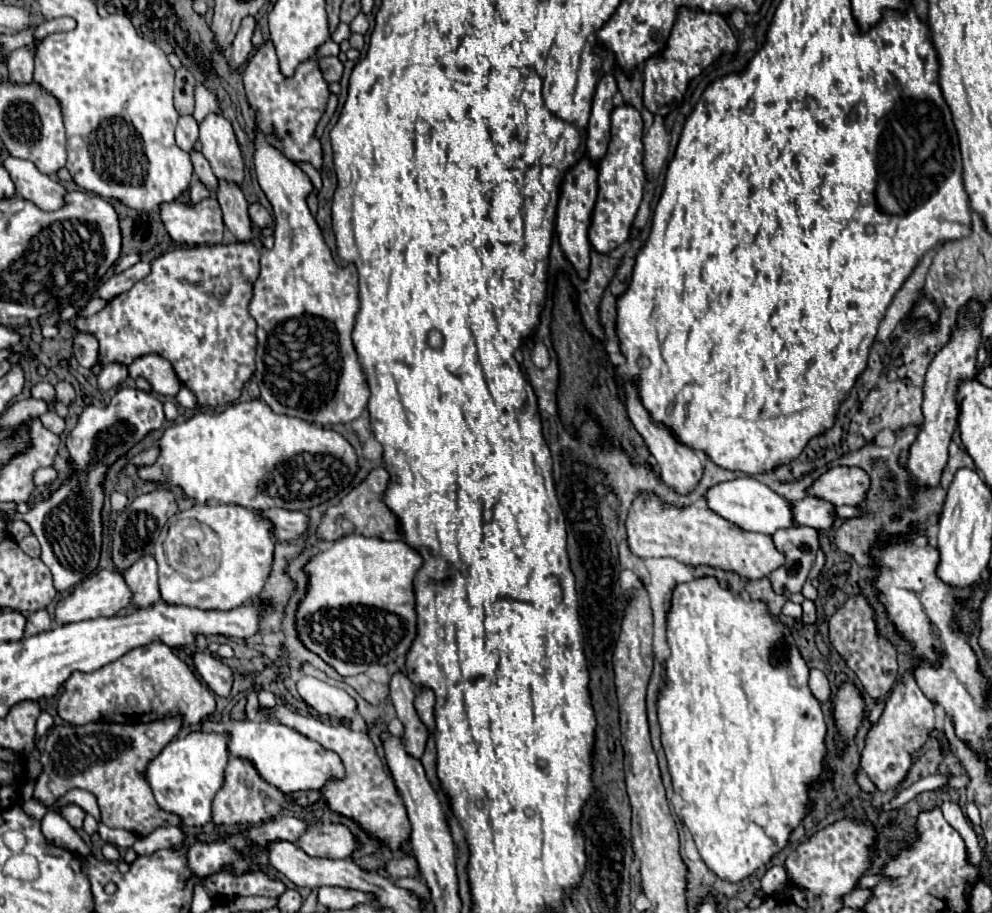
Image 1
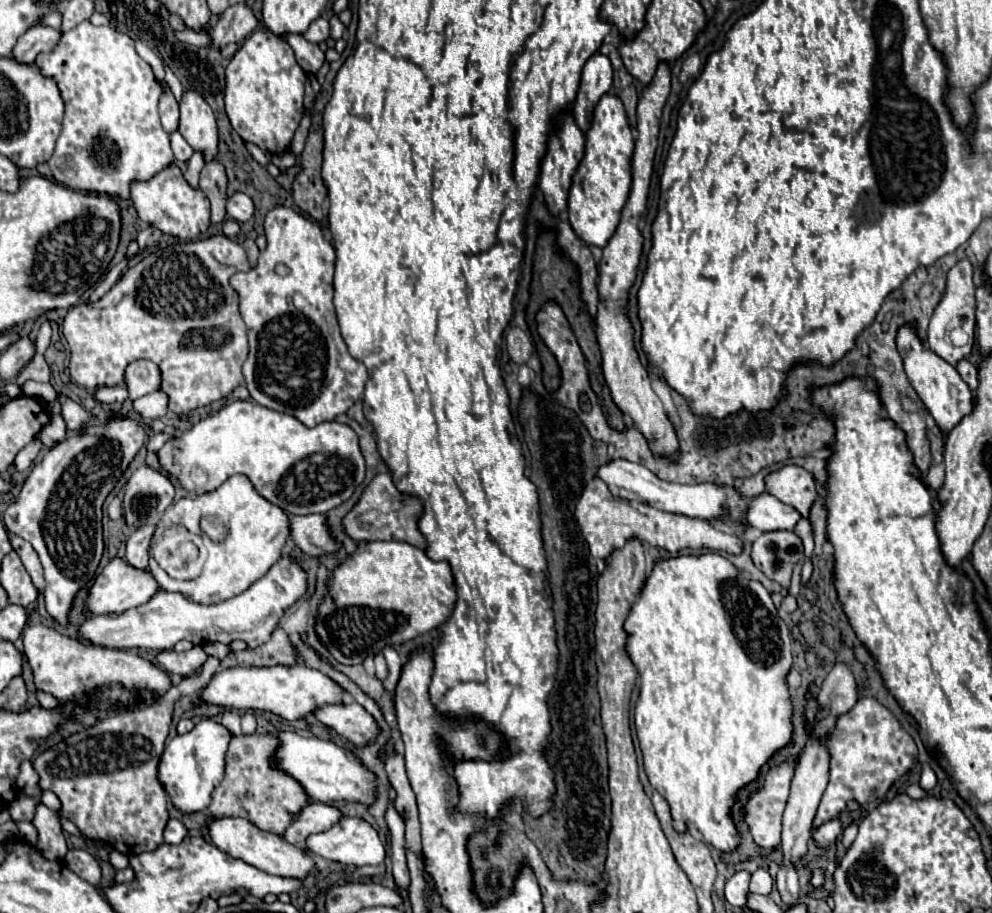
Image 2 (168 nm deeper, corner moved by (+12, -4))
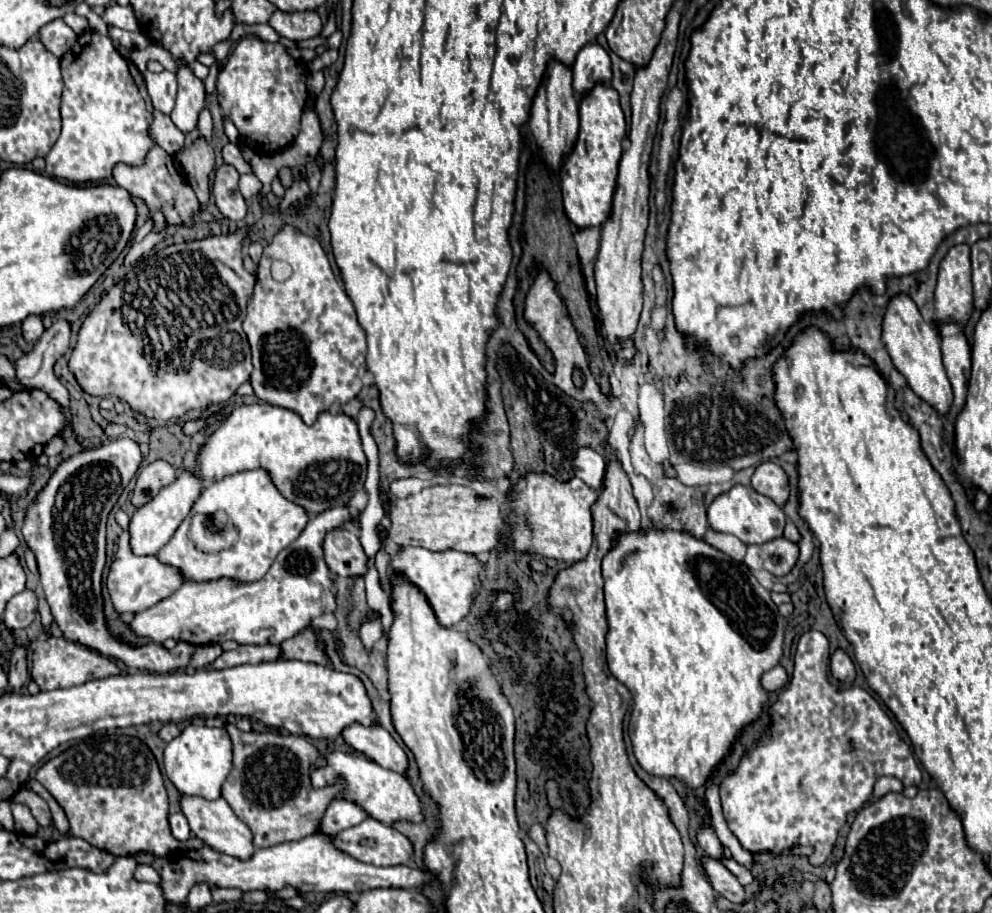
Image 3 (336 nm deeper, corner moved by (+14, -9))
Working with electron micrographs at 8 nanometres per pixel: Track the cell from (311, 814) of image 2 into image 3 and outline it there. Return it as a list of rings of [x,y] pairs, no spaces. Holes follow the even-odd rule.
[[[342,797],[342,799],[336,799],[326,809],[322,823],[320,823],[320,831],[334,837],[336,833],[340,833],[344,829],[362,823],[366,817],[368,817],[368,813],[364,813],[364,809],[360,809],[360,805]]]

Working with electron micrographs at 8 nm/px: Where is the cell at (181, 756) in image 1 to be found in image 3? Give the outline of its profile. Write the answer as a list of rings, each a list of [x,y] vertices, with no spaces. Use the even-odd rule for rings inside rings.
[[[188,725],[182,733],[172,739],[164,749],[164,767],[170,781],[180,793],[198,795],[204,799],[220,797],[222,783],[232,771],[232,741],[228,733],[220,727],[206,725]]]

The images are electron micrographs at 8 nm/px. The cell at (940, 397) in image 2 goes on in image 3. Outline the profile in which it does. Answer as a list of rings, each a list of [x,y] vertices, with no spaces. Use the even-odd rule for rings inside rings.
[[[906,293],[894,295],[886,305],[886,313],[882,321],[882,341],[896,369],[906,377],[912,391],[920,395],[926,403],[930,403],[940,415],[944,415],[952,403],[952,387],[942,365],[940,339],[934,327],[920,315],[916,303]]]

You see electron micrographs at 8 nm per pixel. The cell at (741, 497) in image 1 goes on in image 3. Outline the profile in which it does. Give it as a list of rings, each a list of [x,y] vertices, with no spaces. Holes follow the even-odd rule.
[[[578,449],[576,457],[572,457],[572,469],[576,477],[580,477],[588,487],[600,491],[602,489],[602,479],[606,471],[606,457],[596,453],[594,449]]]

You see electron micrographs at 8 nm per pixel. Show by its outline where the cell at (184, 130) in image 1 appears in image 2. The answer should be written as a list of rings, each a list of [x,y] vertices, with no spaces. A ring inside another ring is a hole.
[[[164,92],[160,98],[160,120],[168,134],[178,130],[178,102],[174,100],[172,92]]]

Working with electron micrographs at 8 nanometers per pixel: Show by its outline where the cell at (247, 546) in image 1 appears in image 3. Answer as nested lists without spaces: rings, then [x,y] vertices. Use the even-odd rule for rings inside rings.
[[[252,469],[228,475],[220,481],[210,483],[198,501],[194,503],[190,515],[182,521],[174,537],[164,545],[164,549],[158,553],[162,563],[174,565],[182,571],[186,581],[210,581],[220,577],[232,577],[238,581],[258,581],[264,577],[264,573],[270,569],[276,555],[286,549],[296,537],[302,533],[302,529],[308,523],[306,509],[300,509],[300,505],[288,501],[276,485],[272,485],[272,477],[264,473],[264,469]],[[224,511],[224,515],[207,517],[194,513],[216,513]],[[210,520],[221,533],[228,524],[233,526],[229,535],[237,535],[234,545],[228,549],[203,552],[195,543],[193,535],[197,532],[205,532],[205,522]]]

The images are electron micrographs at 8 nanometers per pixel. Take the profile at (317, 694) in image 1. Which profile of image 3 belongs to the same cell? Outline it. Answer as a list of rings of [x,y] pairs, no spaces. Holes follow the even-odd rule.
[[[350,725],[344,729],[342,737],[350,743],[356,751],[364,753],[368,759],[376,761],[380,767],[406,775],[408,771],[408,757],[404,749],[392,739],[392,735],[382,727],[364,727],[364,725]]]

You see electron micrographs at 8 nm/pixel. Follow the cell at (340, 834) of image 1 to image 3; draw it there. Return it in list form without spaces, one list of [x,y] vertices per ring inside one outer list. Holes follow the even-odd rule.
[[[372,817],[334,837],[336,847],[358,861],[372,865],[406,865],[412,859],[412,841],[390,825]]]

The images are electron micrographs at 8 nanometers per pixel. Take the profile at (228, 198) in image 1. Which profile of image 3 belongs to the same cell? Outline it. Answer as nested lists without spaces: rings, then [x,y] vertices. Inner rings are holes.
[[[198,137],[174,157],[178,163],[182,163],[184,177],[192,185],[198,201],[206,203],[210,197],[210,175],[214,171],[214,151],[210,143],[204,137]]]

